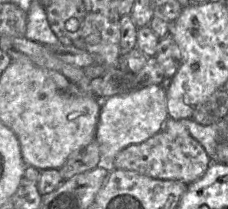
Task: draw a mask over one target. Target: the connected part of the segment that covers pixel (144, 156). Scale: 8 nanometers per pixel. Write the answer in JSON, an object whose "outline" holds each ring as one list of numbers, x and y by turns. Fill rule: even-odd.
{"outline":[[161,129,147,140,122,149,114,159,113,168,135,171,154,179,177,180,189,185,202,176,211,162,203,146,186,132]]}

